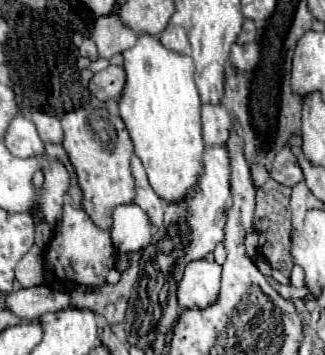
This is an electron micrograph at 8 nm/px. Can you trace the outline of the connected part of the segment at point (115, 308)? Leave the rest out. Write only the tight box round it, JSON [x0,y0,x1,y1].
[71,252,141,326]

